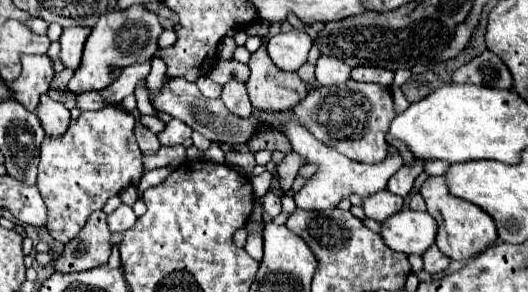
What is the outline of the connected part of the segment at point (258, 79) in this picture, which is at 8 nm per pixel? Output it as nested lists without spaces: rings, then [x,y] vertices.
[[[258,49],[250,59],[250,79],[246,83],[250,101],[256,109],[266,113],[278,113],[292,109],[308,95],[308,85],[298,73],[278,69],[266,55],[266,49]]]

